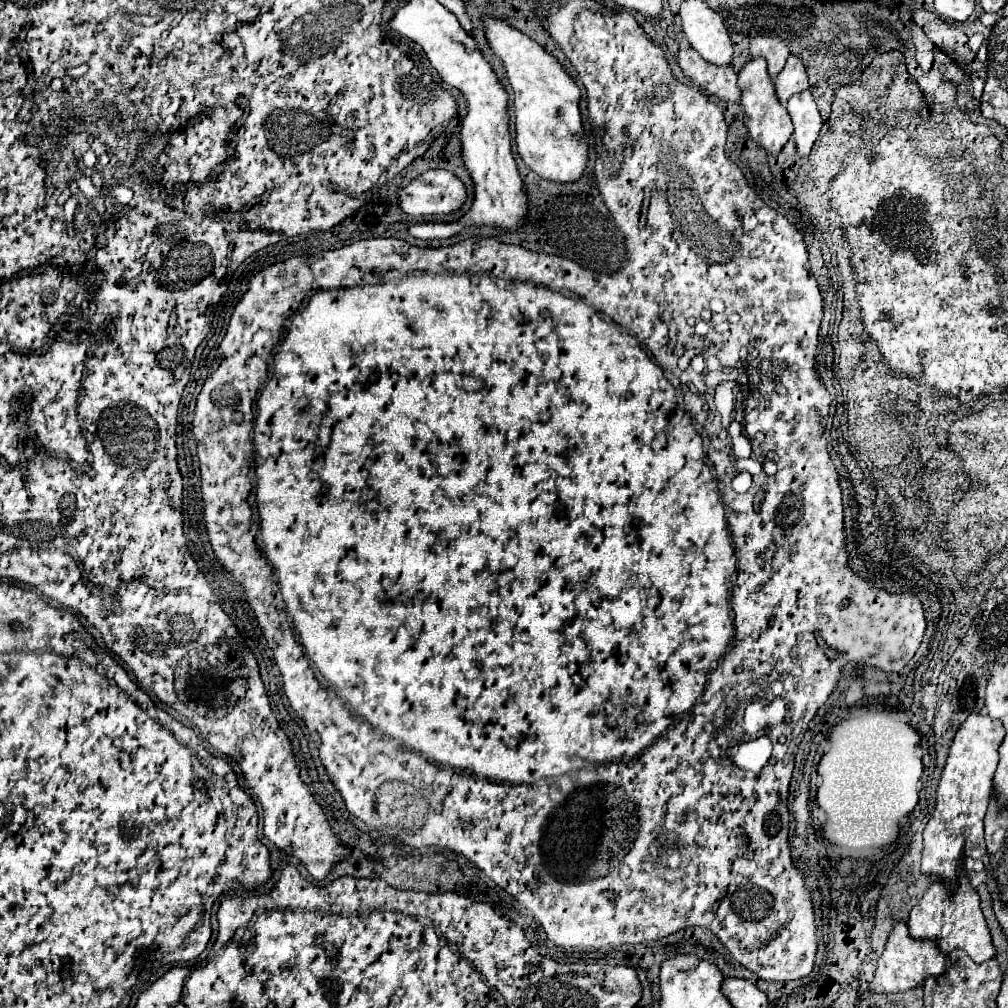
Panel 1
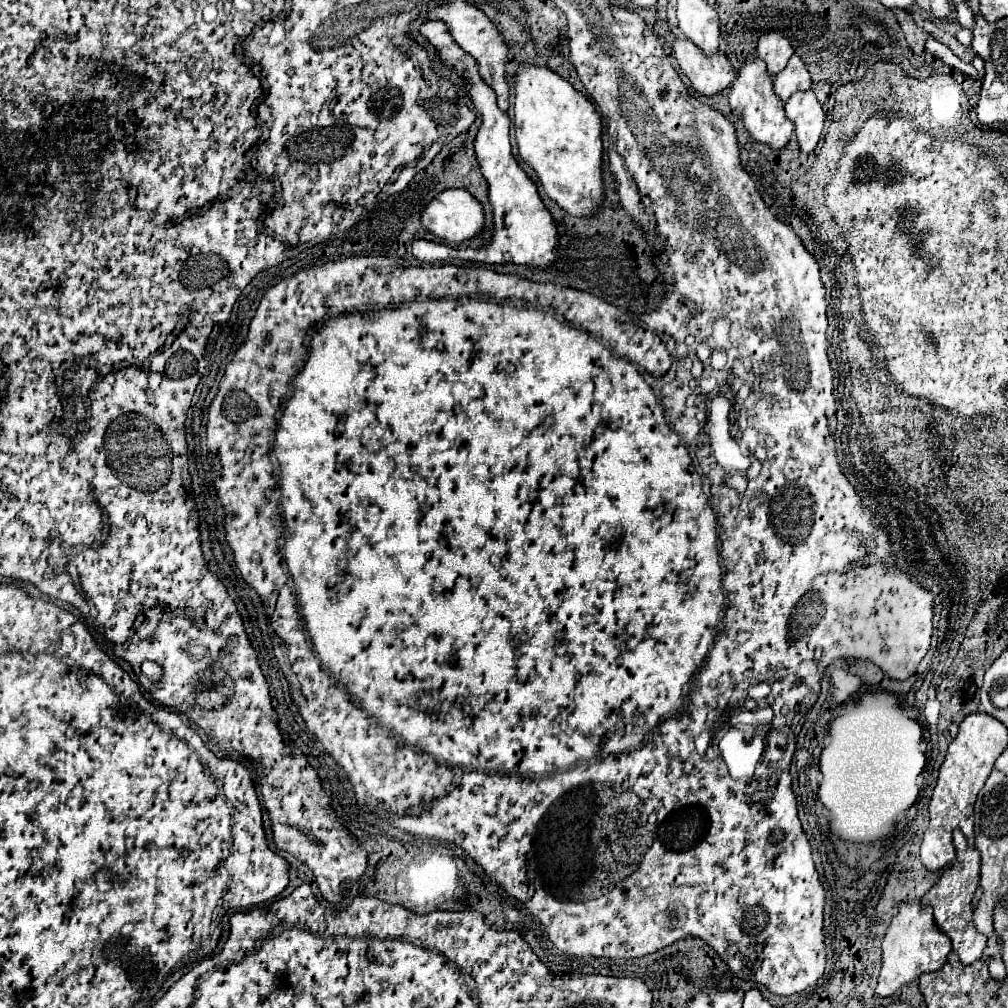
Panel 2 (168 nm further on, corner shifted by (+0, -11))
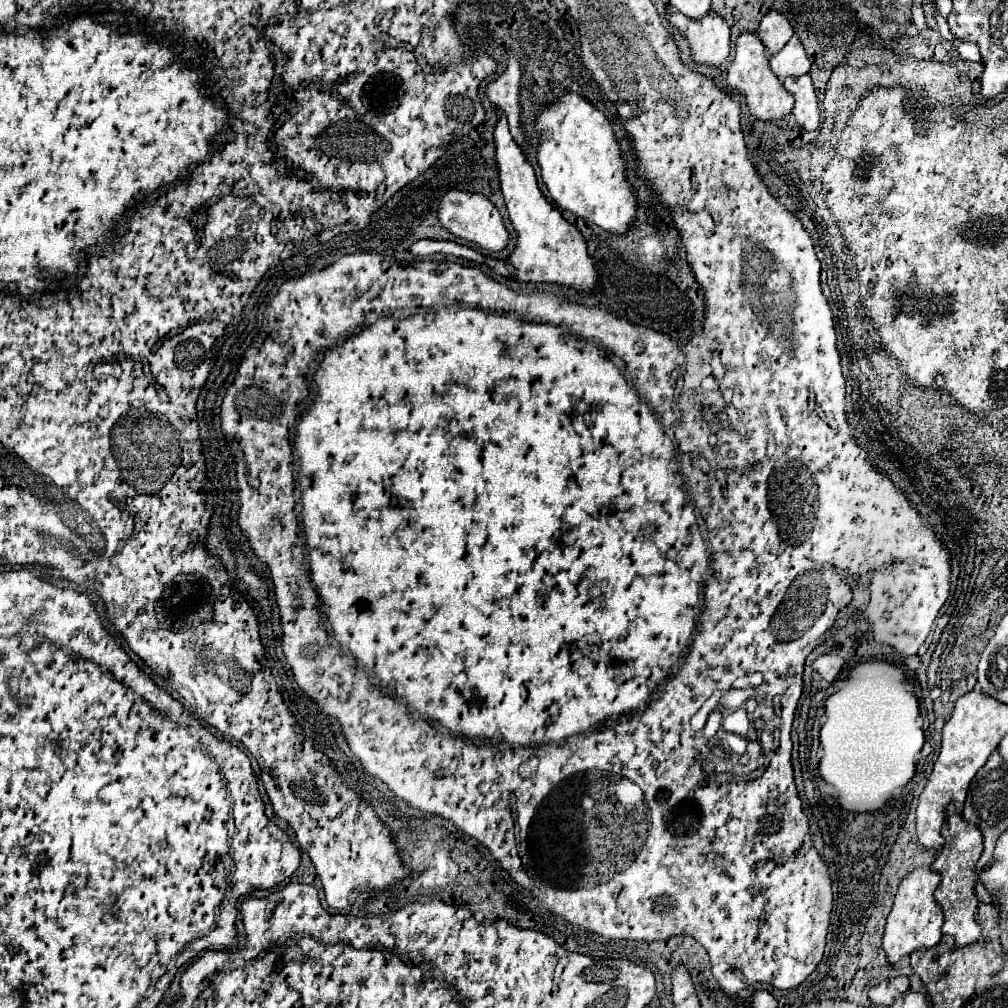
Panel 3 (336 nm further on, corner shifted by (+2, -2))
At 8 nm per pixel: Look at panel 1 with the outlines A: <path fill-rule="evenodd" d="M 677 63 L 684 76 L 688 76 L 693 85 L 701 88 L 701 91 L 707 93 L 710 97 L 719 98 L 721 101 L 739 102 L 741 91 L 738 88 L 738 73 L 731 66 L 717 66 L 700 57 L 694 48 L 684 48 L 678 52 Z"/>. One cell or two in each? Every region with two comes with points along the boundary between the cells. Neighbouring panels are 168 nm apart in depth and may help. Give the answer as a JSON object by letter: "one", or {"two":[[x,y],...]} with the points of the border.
{"A":"one"}

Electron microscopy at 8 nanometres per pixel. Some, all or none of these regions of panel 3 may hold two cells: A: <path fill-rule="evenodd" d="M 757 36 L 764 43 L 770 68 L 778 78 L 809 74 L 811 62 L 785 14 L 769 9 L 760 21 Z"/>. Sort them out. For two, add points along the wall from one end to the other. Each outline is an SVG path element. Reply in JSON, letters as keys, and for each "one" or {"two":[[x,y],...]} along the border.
{"A":{"two":[[795,33],[780,49],[769,55]]}}

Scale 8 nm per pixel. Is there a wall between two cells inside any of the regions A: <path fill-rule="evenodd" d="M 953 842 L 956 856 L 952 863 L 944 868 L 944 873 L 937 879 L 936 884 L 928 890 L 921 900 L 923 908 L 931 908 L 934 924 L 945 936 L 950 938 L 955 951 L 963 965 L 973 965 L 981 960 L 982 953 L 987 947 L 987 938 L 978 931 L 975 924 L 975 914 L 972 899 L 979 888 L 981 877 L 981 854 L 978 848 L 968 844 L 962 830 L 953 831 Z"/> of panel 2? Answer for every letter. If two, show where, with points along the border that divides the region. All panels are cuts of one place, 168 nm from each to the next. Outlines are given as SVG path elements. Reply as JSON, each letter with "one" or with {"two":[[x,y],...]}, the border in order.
{"A":"one"}

